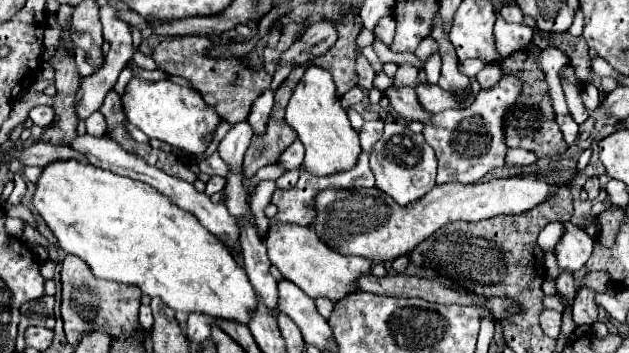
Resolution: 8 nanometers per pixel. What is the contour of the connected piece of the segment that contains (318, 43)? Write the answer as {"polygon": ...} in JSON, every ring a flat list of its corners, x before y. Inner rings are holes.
{"polygon":[[326,19,308,27,304,31,304,35,298,41,294,41,288,51,282,53,280,63,278,63,278,67,274,71,274,77,272,77,270,89,276,91,296,65,302,65,308,59,326,53,334,45,334,33,336,33,334,25]]}

